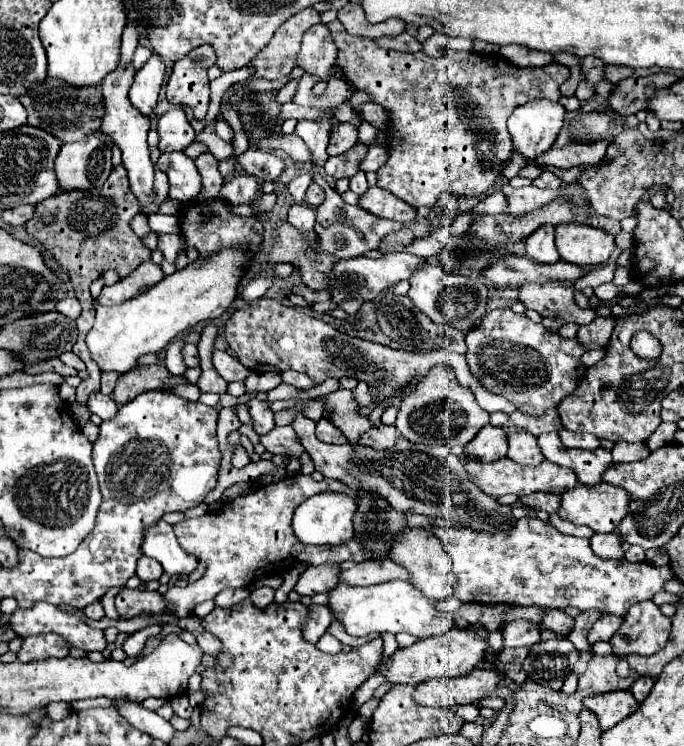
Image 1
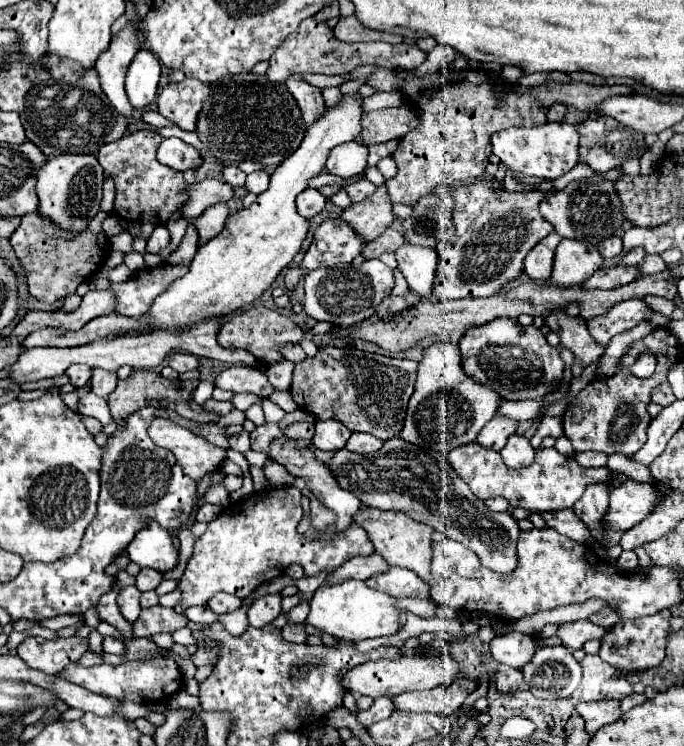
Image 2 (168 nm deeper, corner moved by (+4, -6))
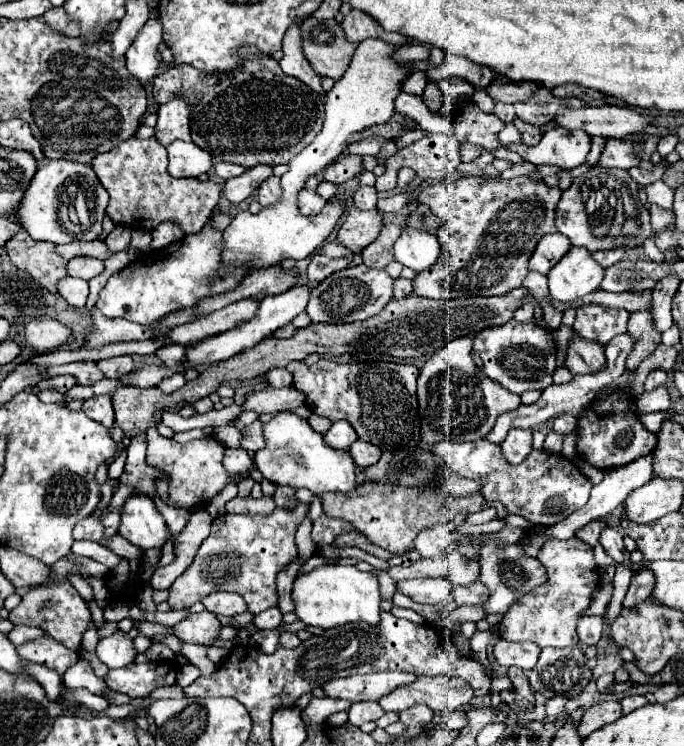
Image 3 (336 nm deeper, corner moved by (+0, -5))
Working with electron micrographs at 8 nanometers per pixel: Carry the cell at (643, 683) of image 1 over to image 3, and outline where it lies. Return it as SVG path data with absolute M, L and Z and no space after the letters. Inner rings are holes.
M625 696L623 700L621 700L621 706L623 706L623 714L629 714L629 712L633 712L633 710L637 710L637 708L641 708L641 706L645 706L647 704L647 698L645 696Z

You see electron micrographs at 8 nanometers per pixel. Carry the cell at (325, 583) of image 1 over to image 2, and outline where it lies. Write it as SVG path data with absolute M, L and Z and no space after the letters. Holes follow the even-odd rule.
M373 553L369 557L353 557L353 559L341 563L339 567L335 567L335 571L327 575L325 583L327 585L335 585L335 583L343 583L347 579L361 579L361 581L365 581L371 575L385 571L387 567L389 565L385 563L385 559L381 555L377 555L377 553Z

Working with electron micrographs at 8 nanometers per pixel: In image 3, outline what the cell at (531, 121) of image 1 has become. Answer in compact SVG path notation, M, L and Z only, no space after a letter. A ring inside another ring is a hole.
M551 128L543 134L541 142L535 146L515 144L513 150L531 164L547 164L571 170L581 166L591 150L591 136L581 130Z

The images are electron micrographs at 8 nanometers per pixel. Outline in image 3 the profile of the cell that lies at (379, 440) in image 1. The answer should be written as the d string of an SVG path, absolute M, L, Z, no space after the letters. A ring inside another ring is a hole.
M363 440L353 442L351 448L349 448L349 452L351 452L355 464L357 464L361 470L373 466L373 464L381 458L381 450L379 450L377 446L369 444L369 442L363 442Z

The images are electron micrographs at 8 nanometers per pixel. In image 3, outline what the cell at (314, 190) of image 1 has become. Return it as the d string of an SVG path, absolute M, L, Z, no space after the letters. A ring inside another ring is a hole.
M301 190L297 194L297 206L299 206L299 212L305 214L305 216L315 216L321 212L321 208L325 206L325 200L319 198L317 194L313 194L313 190Z

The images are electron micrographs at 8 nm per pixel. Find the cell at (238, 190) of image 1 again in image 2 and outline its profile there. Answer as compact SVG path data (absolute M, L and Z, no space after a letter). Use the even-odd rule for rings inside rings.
M229 165L229 167L225 167L223 169L223 177L225 177L225 181L231 185L231 187L243 187L245 185L245 173L243 171L239 171L235 165Z

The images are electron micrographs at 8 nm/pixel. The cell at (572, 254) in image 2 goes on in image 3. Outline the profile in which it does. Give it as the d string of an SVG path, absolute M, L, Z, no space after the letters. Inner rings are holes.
M573 246L569 254L565 254L553 270L549 270L549 294L557 302L575 302L597 290L603 274L603 266L599 266L587 250Z

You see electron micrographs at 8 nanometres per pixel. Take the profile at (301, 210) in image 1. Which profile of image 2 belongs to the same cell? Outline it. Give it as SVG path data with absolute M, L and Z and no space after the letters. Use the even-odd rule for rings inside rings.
M381 259L363 261L359 265L321 267L305 275L305 303L303 309L317 321L331 321L341 327L351 327L375 313L375 307L391 293L395 273Z

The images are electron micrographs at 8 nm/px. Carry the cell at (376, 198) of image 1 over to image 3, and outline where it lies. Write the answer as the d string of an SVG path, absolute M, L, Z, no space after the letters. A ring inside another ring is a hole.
M355 206L345 214L343 226L337 234L337 242L351 252L361 252L381 232L383 218L377 210L357 210Z

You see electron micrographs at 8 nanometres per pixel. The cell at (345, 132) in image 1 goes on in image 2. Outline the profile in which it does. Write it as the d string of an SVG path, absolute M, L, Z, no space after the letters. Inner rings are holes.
M343 143L331 149L327 157L327 171L339 177L353 177L367 165L367 147L359 143Z

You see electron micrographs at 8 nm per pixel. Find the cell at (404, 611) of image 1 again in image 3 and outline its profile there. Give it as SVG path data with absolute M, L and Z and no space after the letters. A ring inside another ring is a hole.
M317 566L307 574L299 574L293 580L291 590L295 602L295 614L307 626L319 626L323 630L343 626L347 622L379 622L379 584L373 572L361 572L355 566Z

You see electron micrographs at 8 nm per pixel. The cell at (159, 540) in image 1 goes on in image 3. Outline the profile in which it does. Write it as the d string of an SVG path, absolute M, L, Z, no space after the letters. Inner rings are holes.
M133 494L121 508L121 526L117 532L141 550L161 548L167 540L165 520L145 494Z

